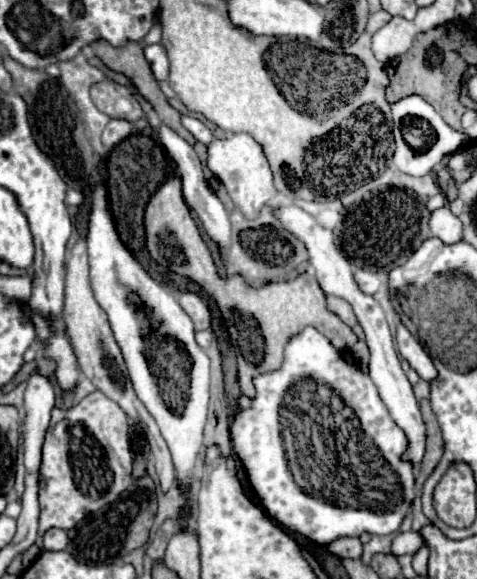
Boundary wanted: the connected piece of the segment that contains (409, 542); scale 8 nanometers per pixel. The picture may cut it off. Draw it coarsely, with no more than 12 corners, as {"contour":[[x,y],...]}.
{"contour":[[402,532],[392,554],[414,554],[424,540],[418,532]]}

